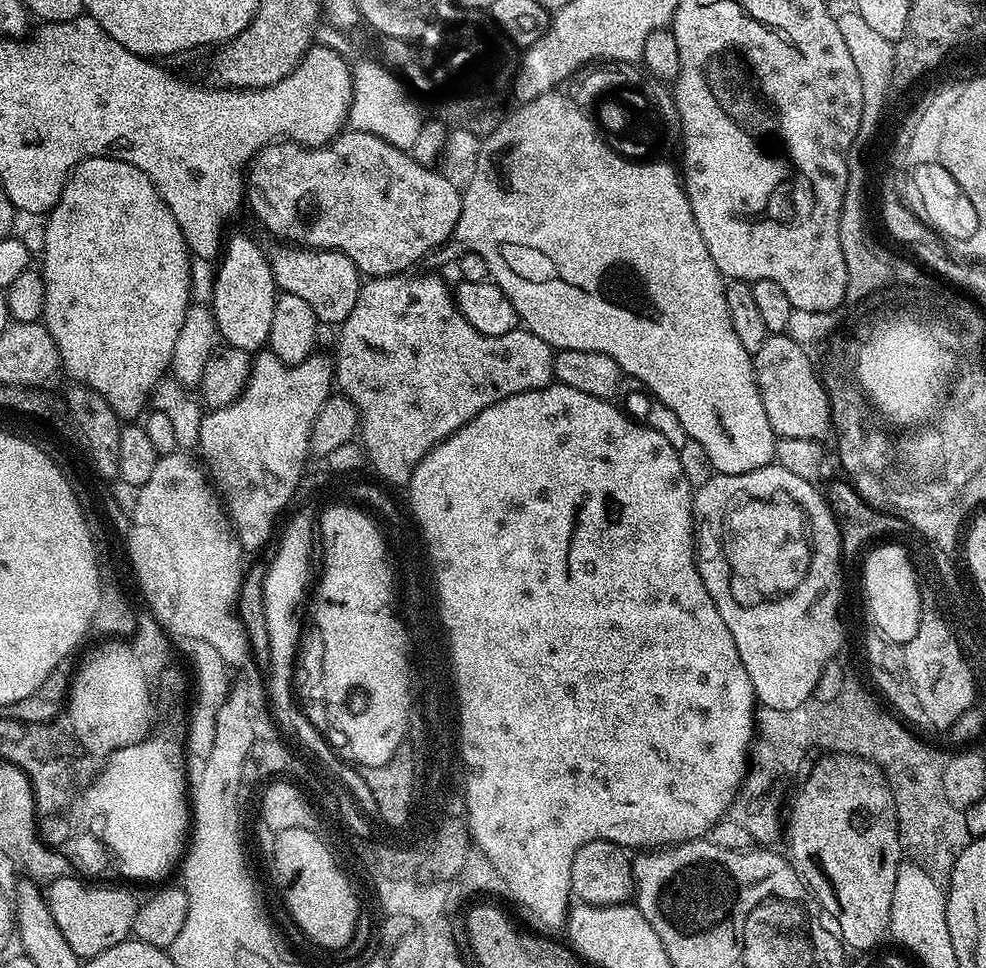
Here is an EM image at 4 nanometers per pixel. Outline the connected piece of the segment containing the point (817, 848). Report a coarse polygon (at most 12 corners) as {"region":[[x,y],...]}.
{"region":[[821,755],[786,855],[852,950],[888,932],[892,800]]}

